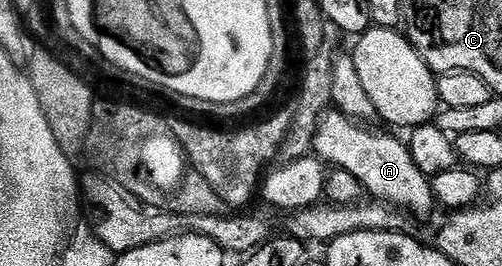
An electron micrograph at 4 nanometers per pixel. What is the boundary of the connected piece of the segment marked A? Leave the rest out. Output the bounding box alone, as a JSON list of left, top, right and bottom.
[312,111,438,217]

